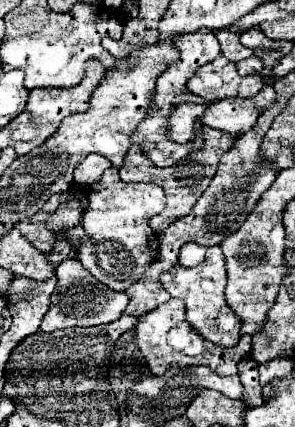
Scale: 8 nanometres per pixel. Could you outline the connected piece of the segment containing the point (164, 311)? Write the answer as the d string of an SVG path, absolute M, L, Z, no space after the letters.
M171 298L169 302L161 304L157 310L147 312L145 316L141 316L141 320L137 322L135 330L135 342L137 348L141 350L141 354L147 360L147 366L151 370L151 374L161 376L165 374L169 368L189 368L189 366L207 366L211 372L219 374L219 376L235 376L237 374L237 364L249 356L251 350L251 338L249 336L241 336L239 344L233 348L221 348L215 346L211 342L207 342L205 338L201 338L185 320L185 310L183 310L183 300Z

